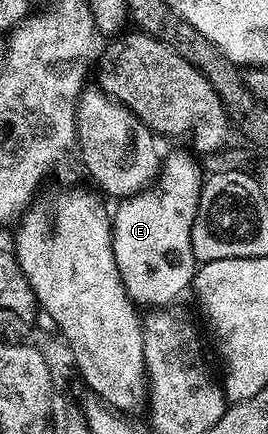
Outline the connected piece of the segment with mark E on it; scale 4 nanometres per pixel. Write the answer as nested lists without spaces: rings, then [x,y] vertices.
[[[176,150],[163,159],[154,188],[123,199],[112,214],[112,251],[129,296],[140,306],[167,307],[171,303],[168,301],[172,298],[172,289],[180,282],[179,276],[172,274],[168,267],[172,257],[181,254],[186,260],[192,258],[192,225],[205,175],[200,174],[197,159],[184,150]]]

